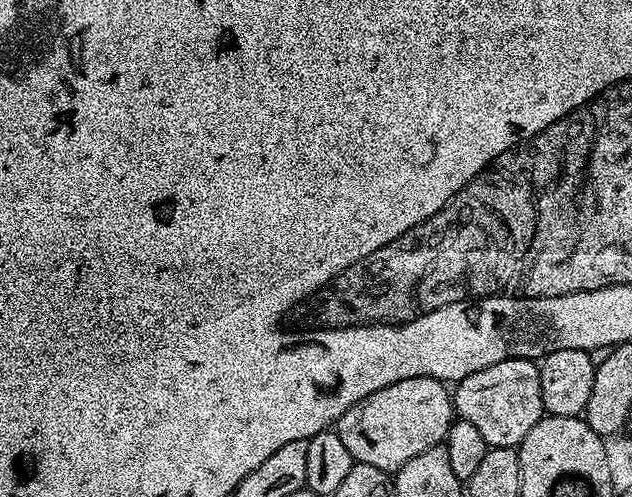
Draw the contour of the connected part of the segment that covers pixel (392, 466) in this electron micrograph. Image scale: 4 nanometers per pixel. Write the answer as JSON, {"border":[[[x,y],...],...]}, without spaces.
{"border":[[[417,377],[392,383],[368,395],[368,399],[360,399],[360,403],[344,411],[342,418],[336,422],[336,431],[340,435],[340,443],[348,447],[348,455],[352,455],[355,462],[368,463],[368,467],[380,467],[380,471],[393,475],[400,467],[404,467],[404,463],[408,463],[408,459],[416,459],[420,451],[443,444],[455,420],[451,390],[435,377]]]}

